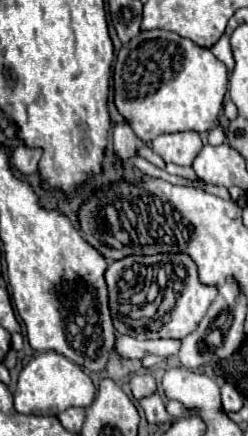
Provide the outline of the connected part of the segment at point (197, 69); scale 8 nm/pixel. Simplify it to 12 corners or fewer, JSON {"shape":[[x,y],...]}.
{"shape":[[171,31],[117,53],[115,107],[145,143],[211,131],[227,67]]}

